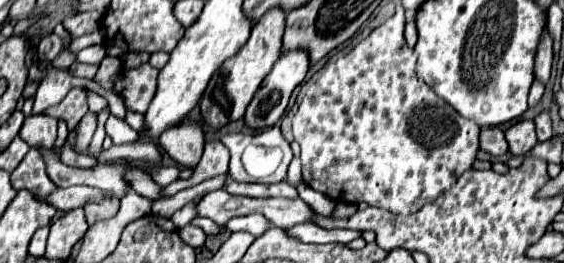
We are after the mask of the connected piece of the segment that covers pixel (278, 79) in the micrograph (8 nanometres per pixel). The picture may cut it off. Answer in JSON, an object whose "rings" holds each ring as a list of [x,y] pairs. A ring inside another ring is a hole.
{"rings":[[[306,51],[284,53],[284,57],[280,57],[274,63],[274,69],[266,75],[266,79],[262,81],[262,85],[256,91],[254,99],[250,101],[250,105],[246,109],[246,115],[244,115],[244,123],[250,129],[254,129],[254,131],[262,131],[266,127],[276,125],[280,121],[280,117],[284,115],[286,107],[288,107],[288,99],[292,95],[292,89],[302,83],[302,79],[306,77],[306,73],[308,73],[308,55],[306,55]]]}

